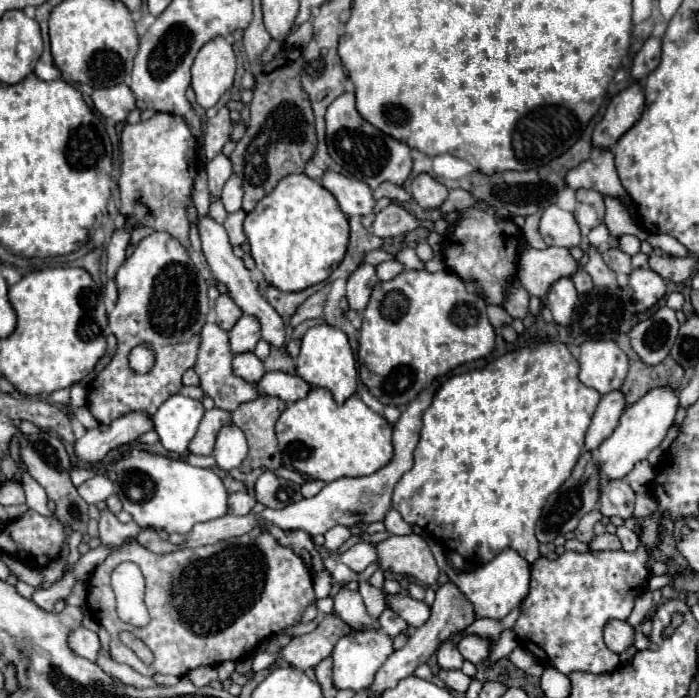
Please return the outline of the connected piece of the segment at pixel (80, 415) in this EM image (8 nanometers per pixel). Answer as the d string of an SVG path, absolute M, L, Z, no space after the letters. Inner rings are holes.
M86 406L76 408L76 410L74 410L74 418L76 418L84 428L94 428L94 426L98 426L98 422L94 422L94 416L90 414L90 410L88 410Z

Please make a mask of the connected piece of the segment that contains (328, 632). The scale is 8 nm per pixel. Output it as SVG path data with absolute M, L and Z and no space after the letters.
M328 614L322 618L318 628L304 636L294 636L288 646L282 648L282 658L306 672L308 668L314 668L320 660L328 658L332 654L334 644L344 636L350 634L350 626L344 624L336 614Z

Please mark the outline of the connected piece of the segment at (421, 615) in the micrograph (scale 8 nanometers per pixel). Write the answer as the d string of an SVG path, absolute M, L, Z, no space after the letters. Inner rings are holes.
M384 592L384 596L386 596L386 606L392 608L400 618L404 618L412 628L422 626L426 618L430 618L430 606L426 606L424 602L418 602L406 594Z

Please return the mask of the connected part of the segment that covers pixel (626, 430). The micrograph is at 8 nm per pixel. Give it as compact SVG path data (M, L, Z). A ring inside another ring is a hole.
M664 386L658 390L650 390L650 394L642 396L634 406L628 406L620 418L618 428L612 432L610 438L606 438L600 448L596 450L594 458L600 468L600 480L618 480L624 478L636 462L646 460L648 454L660 446L664 440L668 428L674 424L674 416L678 410L678 396L672 388Z

